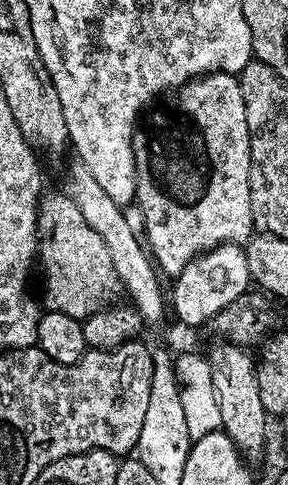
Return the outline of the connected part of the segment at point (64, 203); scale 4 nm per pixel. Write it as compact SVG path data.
M58 190L54 194L45 193L38 205L37 230L40 231L42 226L46 226L46 246L39 249L46 254L46 262L43 267L50 270L50 298L42 302L47 311L62 312L78 321L86 321L91 315L98 310L103 309L106 304L104 298L114 295L117 290L121 289L121 282L118 274L112 264L111 252L104 240L96 232L92 231L92 226L84 220L84 216L77 208L76 202L72 201L63 191Z

